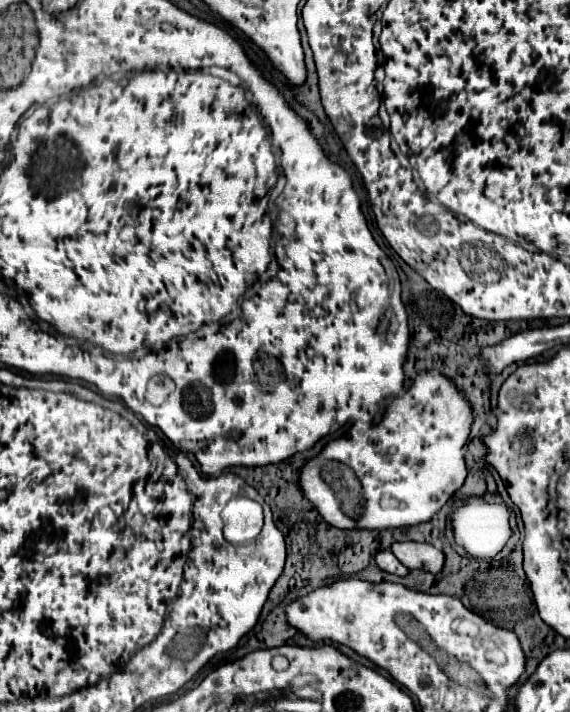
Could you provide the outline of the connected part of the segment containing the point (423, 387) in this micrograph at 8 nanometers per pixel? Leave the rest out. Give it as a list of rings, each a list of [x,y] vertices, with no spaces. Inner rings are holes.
[[[421,372],[407,392],[387,402],[383,420],[377,426],[349,430],[345,436],[329,442],[317,460],[307,462],[299,482],[301,490],[317,504],[317,512],[321,512],[325,522],[337,528],[375,530],[427,522],[465,482],[463,444],[471,422],[471,404],[453,382],[439,372]],[[357,490],[359,500],[353,508],[343,500],[343,494],[345,498],[357,496]]]

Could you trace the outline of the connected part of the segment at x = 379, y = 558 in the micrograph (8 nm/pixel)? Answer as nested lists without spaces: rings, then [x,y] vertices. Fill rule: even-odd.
[[[389,550],[379,552],[379,554],[375,556],[375,562],[377,562],[377,566],[379,566],[381,570],[385,570],[385,572],[391,572],[391,574],[397,574],[397,576],[409,574],[409,570],[407,570],[407,568],[393,556],[393,552],[389,552]]]

